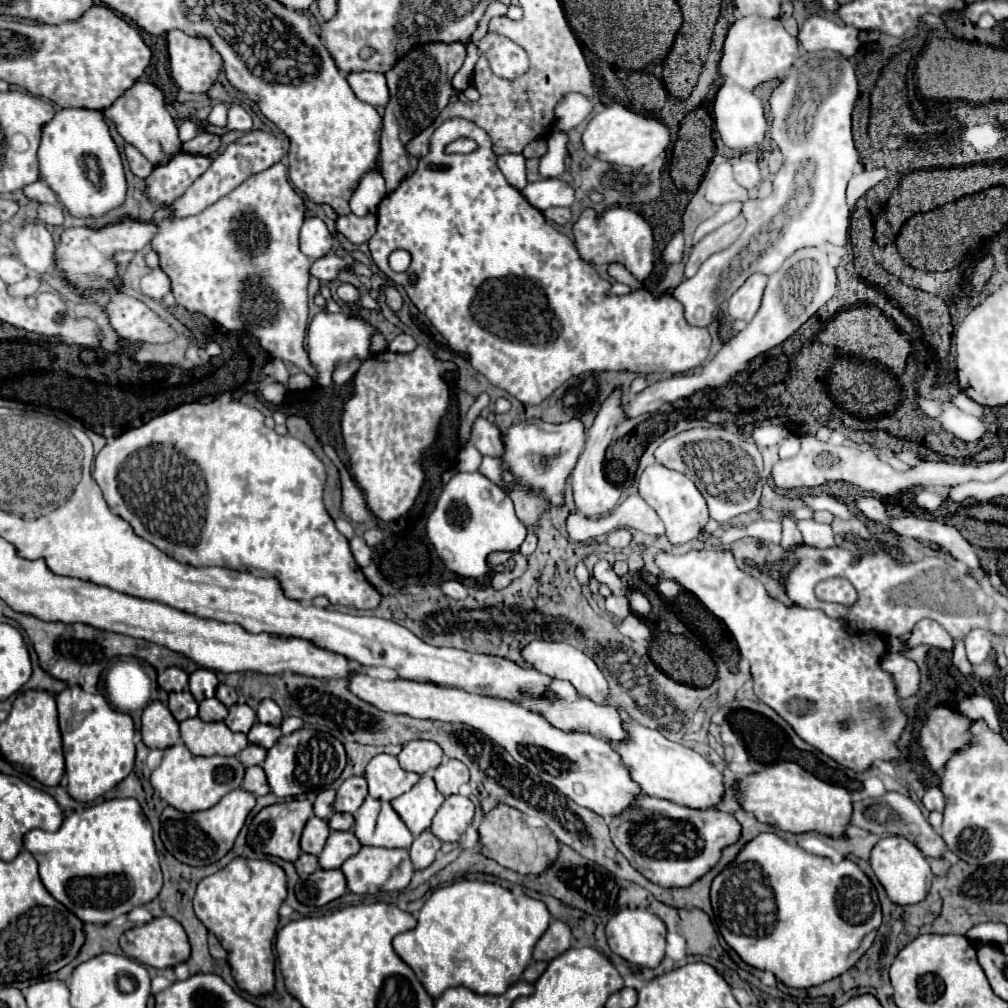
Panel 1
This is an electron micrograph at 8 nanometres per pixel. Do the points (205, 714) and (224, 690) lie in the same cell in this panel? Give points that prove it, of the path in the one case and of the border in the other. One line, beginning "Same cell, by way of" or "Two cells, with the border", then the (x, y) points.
Two cells, with the border (215, 697), (217, 697), (226, 707), (228, 707)

